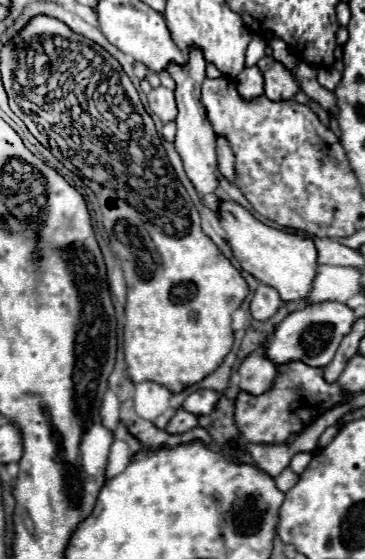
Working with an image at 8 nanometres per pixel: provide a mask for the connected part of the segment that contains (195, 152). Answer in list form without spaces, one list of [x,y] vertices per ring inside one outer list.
[[[190,49],[188,51],[188,65],[186,67],[178,67],[178,65],[170,65],[168,73],[172,75],[172,79],[176,81],[176,103],[178,103],[178,119],[176,119],[176,139],[174,139],[174,147],[178,151],[178,155],[184,161],[184,169],[188,179],[192,181],[192,185],[196,187],[196,191],[204,197],[204,203],[208,205],[208,209],[212,213],[218,215],[220,211],[220,203],[222,199],[218,197],[216,189],[220,187],[220,177],[218,177],[218,159],[216,159],[216,133],[206,117],[206,109],[200,101],[200,85],[206,79],[206,61],[202,57],[202,53],[198,49]]]

